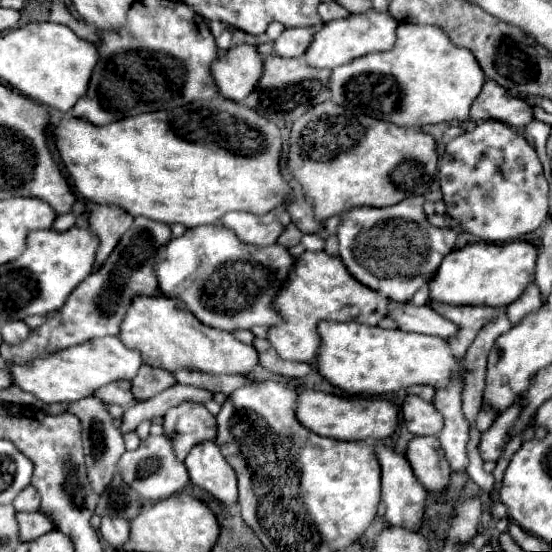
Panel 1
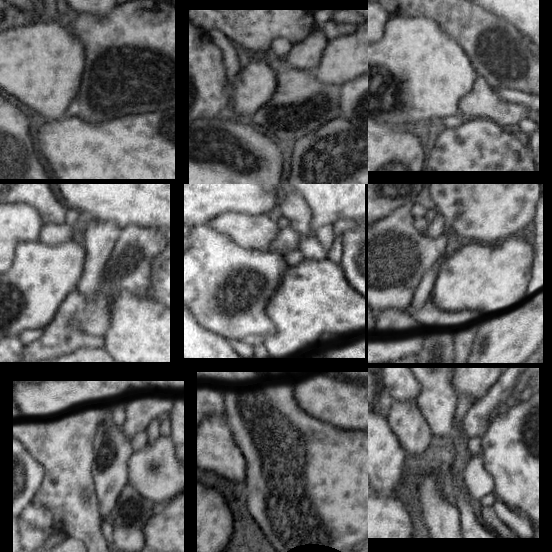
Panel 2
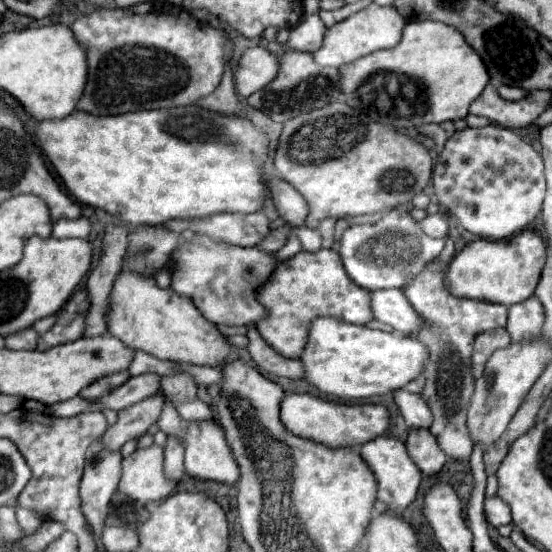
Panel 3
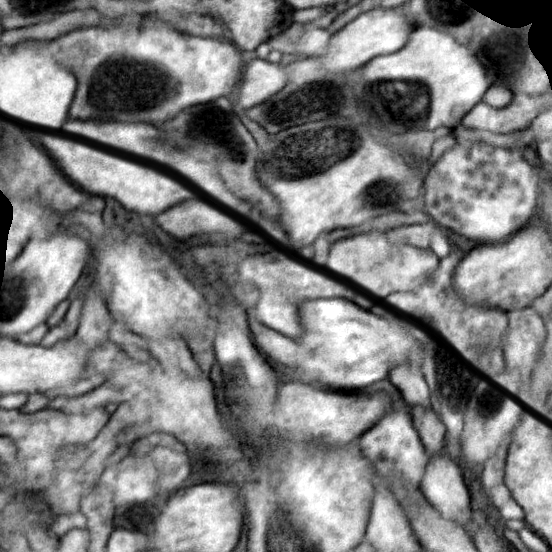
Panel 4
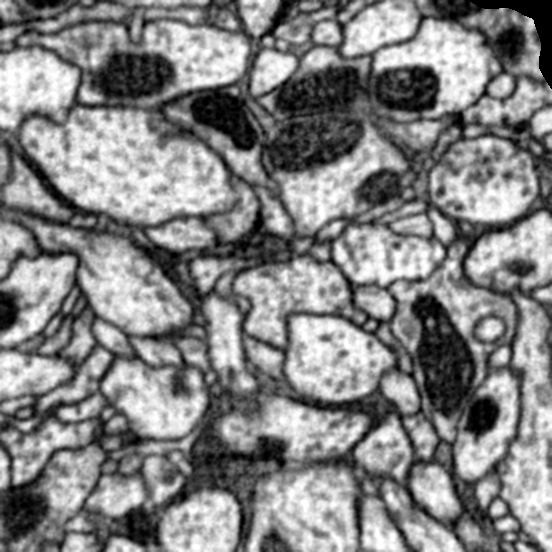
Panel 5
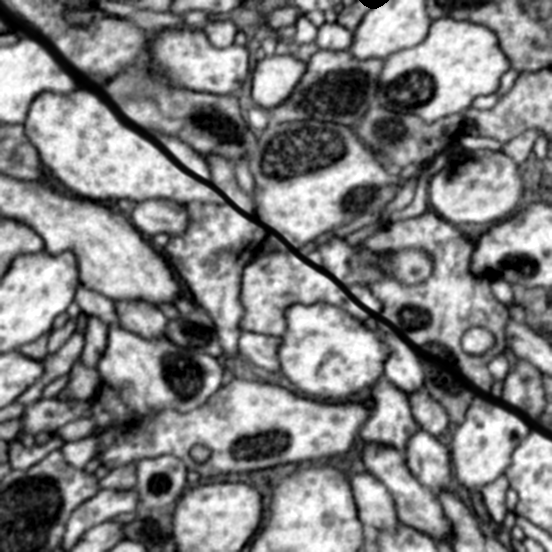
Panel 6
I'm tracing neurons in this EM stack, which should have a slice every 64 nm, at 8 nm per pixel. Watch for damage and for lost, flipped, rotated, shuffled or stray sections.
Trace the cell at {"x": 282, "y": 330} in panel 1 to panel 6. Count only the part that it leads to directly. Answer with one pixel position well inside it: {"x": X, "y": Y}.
{"x": 274, "y": 281}

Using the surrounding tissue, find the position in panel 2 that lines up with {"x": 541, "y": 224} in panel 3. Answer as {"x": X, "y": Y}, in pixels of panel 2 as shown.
{"x": 533, "y": 225}

